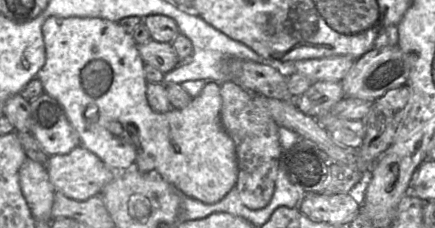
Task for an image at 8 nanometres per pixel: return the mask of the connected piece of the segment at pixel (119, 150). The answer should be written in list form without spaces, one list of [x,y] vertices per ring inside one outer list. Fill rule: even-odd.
[[[51,16],[42,26],[42,34],[46,61],[37,78],[42,83],[43,92],[62,106],[80,139],[80,145],[98,156],[108,168],[116,173],[135,168],[139,154],[149,154],[155,161],[155,174],[183,195],[205,204],[219,202],[235,187],[238,176],[237,153],[234,141],[221,122],[220,83],[206,82],[200,94],[192,98],[186,107],[158,113],[147,102],[148,82],[138,45],[118,22],[91,17]],[[129,125],[134,125],[135,134],[128,131]]]

